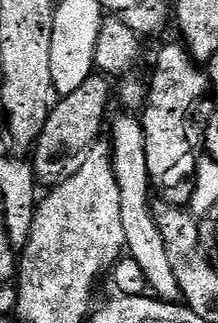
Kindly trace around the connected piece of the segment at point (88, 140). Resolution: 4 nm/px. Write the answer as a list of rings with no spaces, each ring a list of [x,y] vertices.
[[[94,74],[90,78],[86,78],[86,82],[82,82],[82,86],[78,86],[78,90],[74,90],[74,94],[66,94],[60,96],[50,110],[50,118],[46,118],[46,126],[44,133],[36,139],[34,145],[34,153],[36,157],[31,157],[30,163],[32,171],[36,173],[37,181],[41,185],[55,186],[61,184],[68,177],[73,176],[78,170],[78,166],[82,166],[82,162],[86,158],[86,154],[101,139],[100,131],[105,131],[106,120],[104,124],[104,115],[108,112],[108,99],[113,99],[114,88],[111,88],[109,77],[103,74]]]

